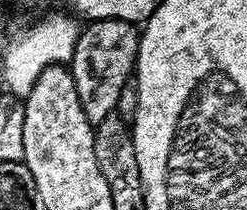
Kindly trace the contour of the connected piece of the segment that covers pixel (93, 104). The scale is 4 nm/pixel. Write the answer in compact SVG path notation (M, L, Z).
M101 19L84 24L69 62L73 83L77 83L77 99L81 99L81 111L94 127L117 109L121 87L125 79L133 76L135 60L139 54L140 30L136 22L125 19Z

